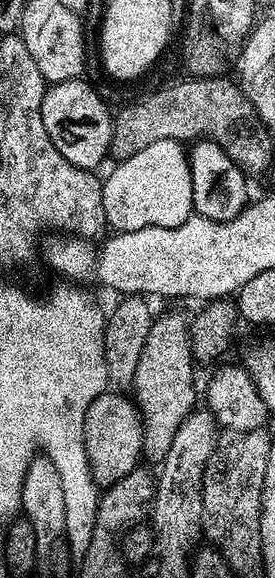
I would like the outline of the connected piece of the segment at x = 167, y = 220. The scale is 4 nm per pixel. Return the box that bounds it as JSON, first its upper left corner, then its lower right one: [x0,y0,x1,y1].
[101,138,193,231]

